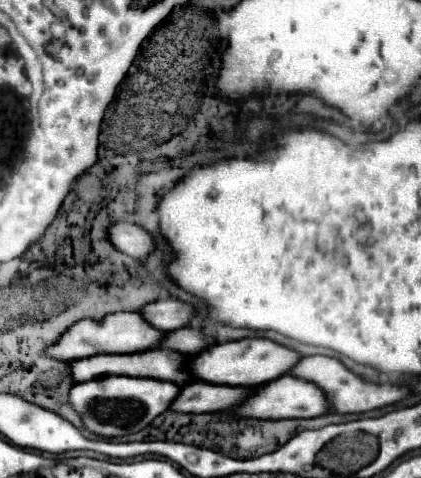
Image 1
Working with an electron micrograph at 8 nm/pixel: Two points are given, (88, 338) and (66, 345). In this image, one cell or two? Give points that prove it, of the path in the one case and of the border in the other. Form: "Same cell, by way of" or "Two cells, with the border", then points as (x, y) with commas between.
Same cell, by way of (87, 335)

